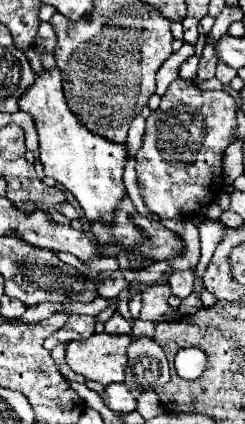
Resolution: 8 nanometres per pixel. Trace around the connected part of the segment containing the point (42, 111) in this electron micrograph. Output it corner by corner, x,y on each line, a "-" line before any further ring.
54,67
52,71
42,71
36,75
36,81
26,89
26,93
18,99
20,111
26,111
36,125
38,141
40,141
40,157
44,175
56,179
64,185
80,203
90,223
96,219
112,221
114,207
124,197
124,163
126,163
126,147
120,143
106,141
96,133
90,133
78,117
68,109
64,93
62,93
62,79
60,69

